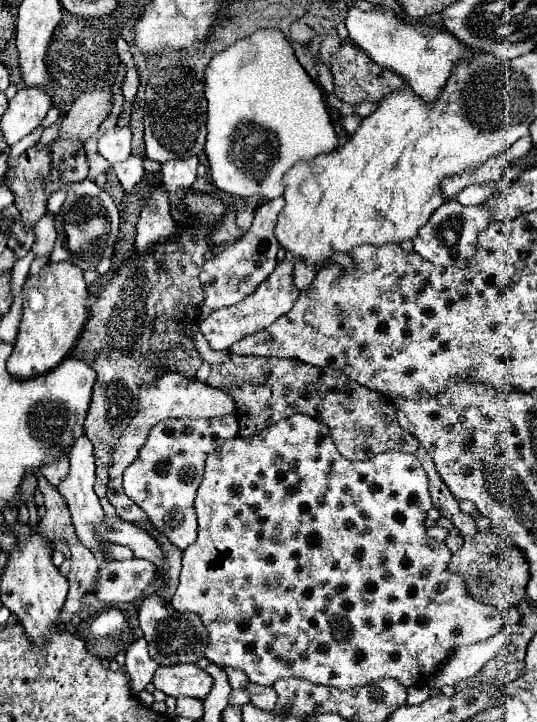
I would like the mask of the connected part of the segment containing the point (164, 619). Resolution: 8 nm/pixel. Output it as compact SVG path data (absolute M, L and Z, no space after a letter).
M150 595L138 609L140 629L148 641L150 657L158 665L178 665L178 663L196 663L206 655L208 649L208 631L196 613L180 613L170 603L164 603L162 597Z

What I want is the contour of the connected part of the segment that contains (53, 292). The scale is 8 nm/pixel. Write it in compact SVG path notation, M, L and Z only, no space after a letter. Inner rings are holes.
M70 261L48 263L40 269L38 275L26 279L22 285L22 321L14 351L8 359L8 371L12 377L38 377L66 359L88 319L86 297L88 287L82 279L82 269Z

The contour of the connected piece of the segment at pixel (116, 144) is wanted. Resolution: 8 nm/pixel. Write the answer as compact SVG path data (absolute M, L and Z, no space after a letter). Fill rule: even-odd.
M112 127L98 139L98 151L102 157L106 157L110 163L124 161L130 155L130 139L132 131L130 127Z

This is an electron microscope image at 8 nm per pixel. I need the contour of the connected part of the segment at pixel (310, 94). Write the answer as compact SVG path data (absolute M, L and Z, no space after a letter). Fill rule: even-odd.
M258 29L214 55L206 69L206 157L214 185L238 197L262 195L264 199L282 197L284 173L298 161L312 159L322 151L336 147L338 139L324 105L322 91L298 63L292 45L278 29ZM244 123L276 135L274 157L266 163L264 173L252 171L244 151Z

